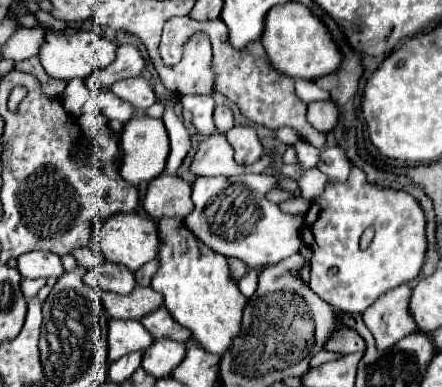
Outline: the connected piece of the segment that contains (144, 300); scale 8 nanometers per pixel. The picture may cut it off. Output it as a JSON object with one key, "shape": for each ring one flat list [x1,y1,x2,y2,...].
{"shape":[[137,286,129,296,103,292,103,304,109,318,115,320,141,320,149,312,163,306,163,298,153,288]]}

